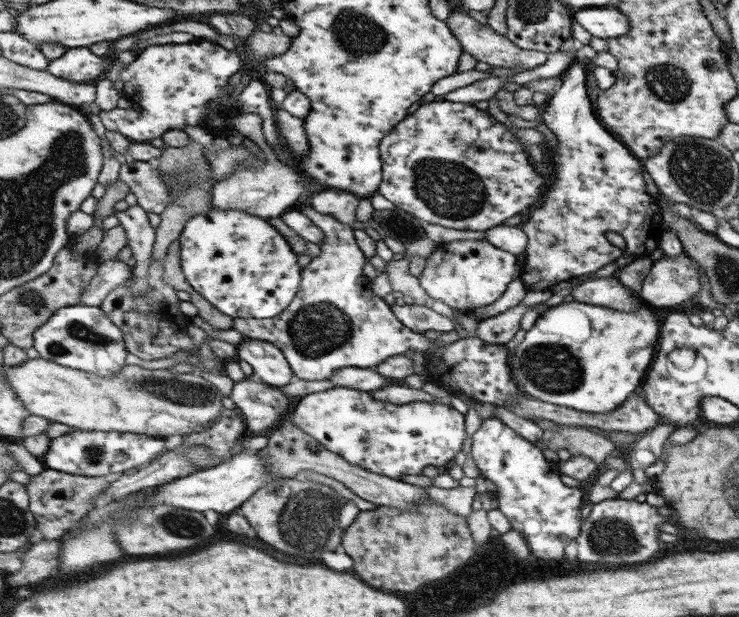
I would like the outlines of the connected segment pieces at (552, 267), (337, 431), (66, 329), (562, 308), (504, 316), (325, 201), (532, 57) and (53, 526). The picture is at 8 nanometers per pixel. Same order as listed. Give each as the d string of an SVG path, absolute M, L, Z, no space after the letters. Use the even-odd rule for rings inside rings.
M572 62L564 73L559 88L549 94L539 111L539 120L557 139L556 145L542 146L544 161L551 169L553 179L546 182L537 204L527 211L527 220L518 225L526 236L523 253L525 264L520 268L518 277L526 292L545 291L561 281L589 276L603 266L615 262L623 253L629 253L635 258L648 257L653 250L659 248L664 231L660 207L645 191L645 182L641 177L641 160L602 125L591 108L585 89L585 70L578 62ZM605 232L616 232L622 236L625 248L621 250L609 244L605 239ZM543 237L553 237L555 242L549 244L551 240L543 240Z
M332 387L323 392L305 394L295 404L293 414L289 417L294 425L318 440L323 448L375 474L399 479L399 476L405 476L405 474L421 474L421 469L425 466L435 466L444 470L452 463L453 456L459 452L465 440L464 414L443 402L411 401L395 405L375 400L370 396L371 394L367 392Z
M66 305L32 332L32 346L45 360L61 366L111 378L124 364L127 354L120 329L99 307Z
M568 298L541 312L533 326L525 331L523 340L508 355L510 377L527 398L581 412L606 413L617 408L637 388L643 370L654 358L659 331L647 304L635 312L619 312Z
M519 303L496 316L479 320L475 337L489 344L505 345L520 329L519 321L527 309Z
M336 189L315 192L305 200L315 212L332 216L349 227L356 220L356 206L359 201L357 196Z
M452 8L449 16L444 20L451 34L457 39L463 52L471 55L476 62L485 62L489 66L502 66L513 68L513 66L523 66L524 70L535 68L546 61L546 54L543 52L527 51L517 48L504 35L495 33L487 24L480 24L472 17L469 17L465 11Z
M44 468L39 474L29 475L29 482L24 484L28 496L28 509L36 522L35 529L45 540L58 539L70 531L71 525L85 516L88 510L95 508L94 498L107 489L119 473L105 476L77 476L58 470Z

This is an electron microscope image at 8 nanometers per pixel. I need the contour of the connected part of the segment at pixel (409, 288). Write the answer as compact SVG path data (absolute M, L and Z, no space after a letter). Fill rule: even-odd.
M406 258L385 262L383 273L387 275L389 287L391 287L391 291L397 291L405 296L411 297L413 304L429 306L431 300L428 298L425 291L421 289L418 278L409 274L408 262Z

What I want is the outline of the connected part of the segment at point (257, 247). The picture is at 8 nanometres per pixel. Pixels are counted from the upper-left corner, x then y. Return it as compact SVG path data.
M209 210L193 215L183 225L179 242L179 266L187 284L211 306L231 319L271 319L285 310L297 294L300 268L287 241L266 221L238 210Z

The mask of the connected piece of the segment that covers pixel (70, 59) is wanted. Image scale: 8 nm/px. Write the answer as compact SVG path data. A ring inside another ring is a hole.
M87 47L67 49L59 58L49 60L46 71L57 78L81 83L107 72L113 60L91 53Z

